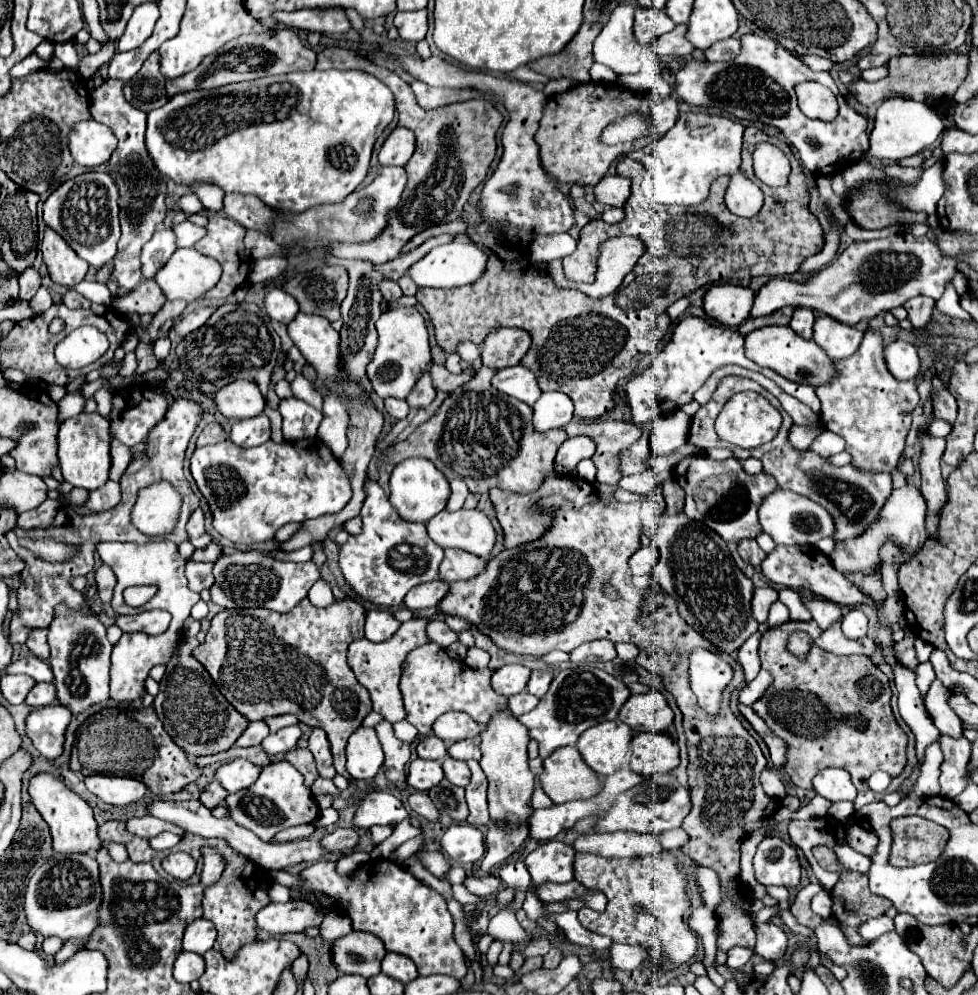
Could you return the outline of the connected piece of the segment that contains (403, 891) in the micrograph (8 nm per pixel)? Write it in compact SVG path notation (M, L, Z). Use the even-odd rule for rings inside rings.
M321 859L305 867L301 873L301 891L291 889L291 899L307 901L307 895L327 895L345 911L355 931L377 935L387 951L401 953L415 961L419 975L443 973L463 979L467 973L465 955L453 939L453 919L447 911L445 899L431 887L415 879L403 865L391 859L371 859L359 869L341 875L337 861Z

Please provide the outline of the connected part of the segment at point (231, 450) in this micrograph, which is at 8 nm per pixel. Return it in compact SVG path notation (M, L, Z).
M317 437L283 443L269 439L253 449L235 447L229 439L197 447L191 455L191 475L209 503L215 531L233 545L273 541L283 525L339 513L353 495L339 459Z

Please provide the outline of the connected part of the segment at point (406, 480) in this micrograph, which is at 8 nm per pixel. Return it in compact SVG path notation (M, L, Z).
M413 457L399 463L391 473L389 487L391 487L389 501L405 521L427 523L431 517L445 509L445 503L449 499L449 481L429 459Z

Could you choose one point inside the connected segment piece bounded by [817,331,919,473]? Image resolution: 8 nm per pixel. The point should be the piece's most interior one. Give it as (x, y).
(864, 403)

